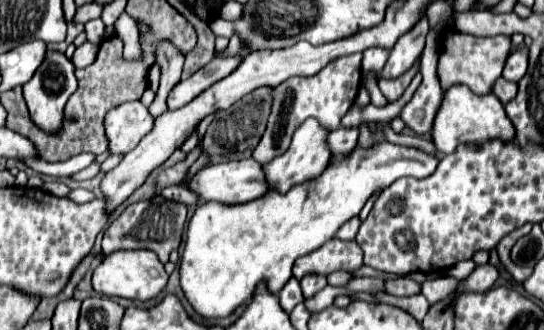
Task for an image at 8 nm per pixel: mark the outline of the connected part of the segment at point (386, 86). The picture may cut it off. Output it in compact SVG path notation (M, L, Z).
M418 58L418 60L416 60L416 64L414 64L410 70L406 70L402 76L392 78L392 80L384 80L384 78L380 78L380 80L378 80L378 86L380 86L382 94L384 94L390 102L398 100L398 98L402 96L402 92L406 90L406 86L410 84L410 80L416 76L418 68L420 68L420 58Z

